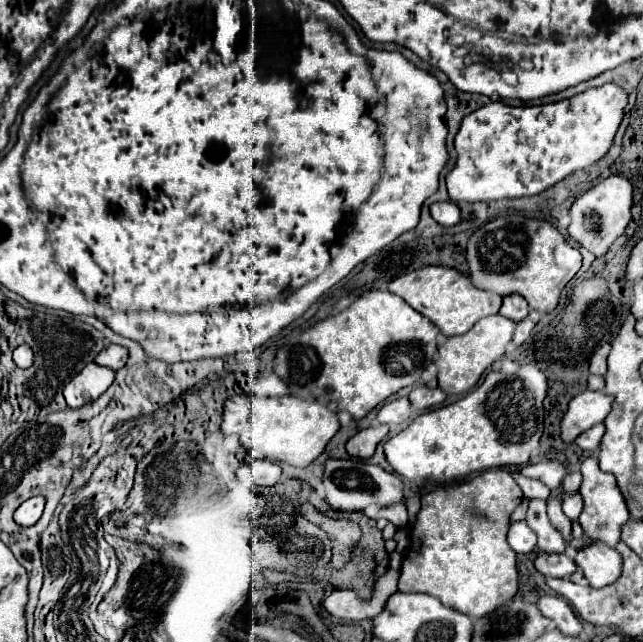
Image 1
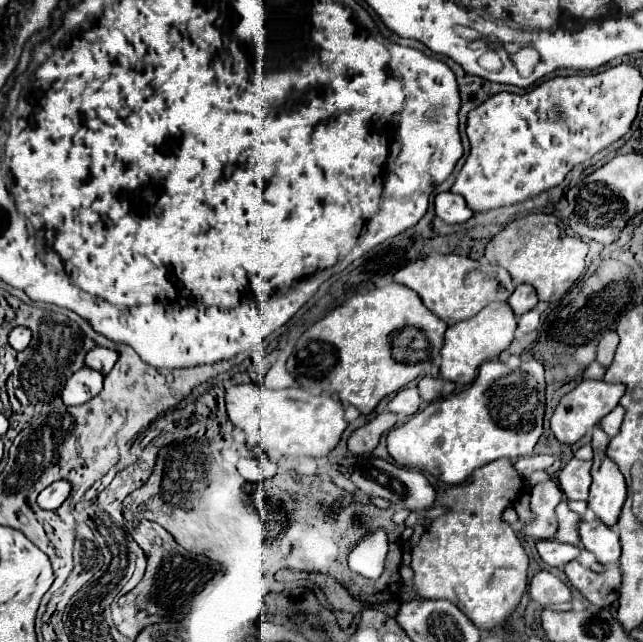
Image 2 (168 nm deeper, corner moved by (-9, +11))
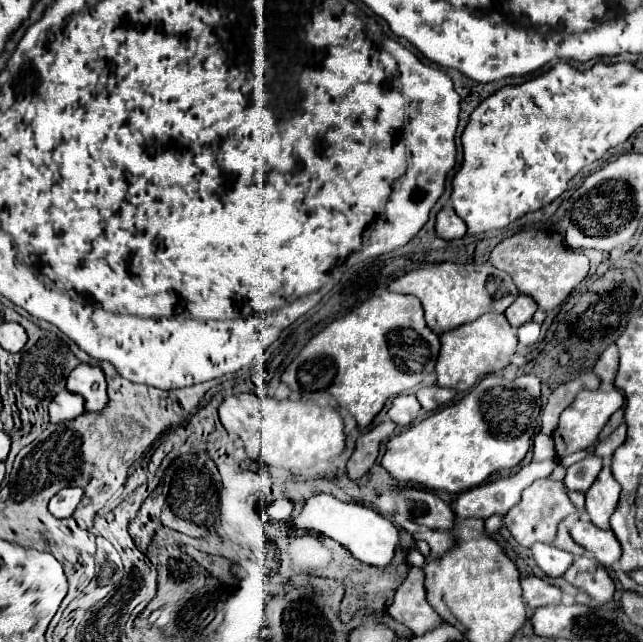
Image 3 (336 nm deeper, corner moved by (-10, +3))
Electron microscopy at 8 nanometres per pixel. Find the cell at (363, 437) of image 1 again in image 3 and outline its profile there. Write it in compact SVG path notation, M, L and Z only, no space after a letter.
M384 420L382 424L374 426L372 430L368 430L366 434L362 434L356 440L356 450L350 456L350 460L348 460L348 476L352 480L364 476L370 470L370 466L374 464L374 460L378 456L380 442L384 438L392 436L394 434L394 428L396 428L396 424L392 420Z

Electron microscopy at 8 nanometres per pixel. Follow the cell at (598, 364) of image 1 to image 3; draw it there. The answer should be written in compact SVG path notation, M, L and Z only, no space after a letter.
M610 344L600 354L600 358L598 358L596 366L594 366L594 372L600 376L604 386L610 386L614 376L616 376L616 370L618 370L618 348L616 348L616 344Z

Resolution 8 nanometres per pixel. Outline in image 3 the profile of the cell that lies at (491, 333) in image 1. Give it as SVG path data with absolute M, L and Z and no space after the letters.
M488 312L470 324L448 330L446 334L440 336L440 342L442 342L442 350L436 362L438 384L444 388L466 392L484 374L502 370L510 362L510 356L516 352L518 340L516 340L516 328L508 324L504 314Z

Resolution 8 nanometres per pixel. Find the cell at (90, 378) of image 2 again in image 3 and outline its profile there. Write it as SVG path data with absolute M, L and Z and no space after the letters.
M62 390L58 396L54 396L50 408L50 420L52 422L62 422L62 420L72 420L84 412L84 400L76 392Z

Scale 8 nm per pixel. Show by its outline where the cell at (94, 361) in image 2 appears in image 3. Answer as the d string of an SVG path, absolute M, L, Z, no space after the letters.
M78 364L68 376L68 390L78 392L86 398L88 412L102 410L102 406L106 406L106 376L100 366Z

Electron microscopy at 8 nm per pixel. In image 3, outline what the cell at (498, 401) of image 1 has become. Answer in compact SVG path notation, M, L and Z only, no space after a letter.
M526 374L512 382L502 376L486 376L458 404L446 406L406 432L392 436L386 442L382 466L404 484L454 494L466 492L480 486L492 472L514 468L526 456L538 430L540 412L538 376Z

